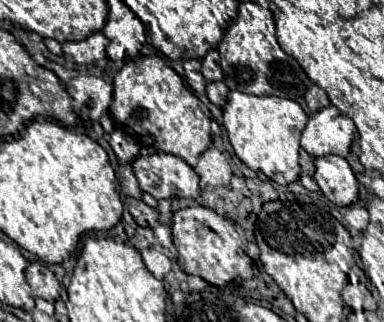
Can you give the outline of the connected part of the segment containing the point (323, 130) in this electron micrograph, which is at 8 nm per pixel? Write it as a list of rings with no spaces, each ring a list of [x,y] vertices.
[[[326,106],[308,118],[306,128],[302,130],[300,146],[314,158],[336,154],[346,158],[350,152],[354,122],[344,116],[336,106]]]

